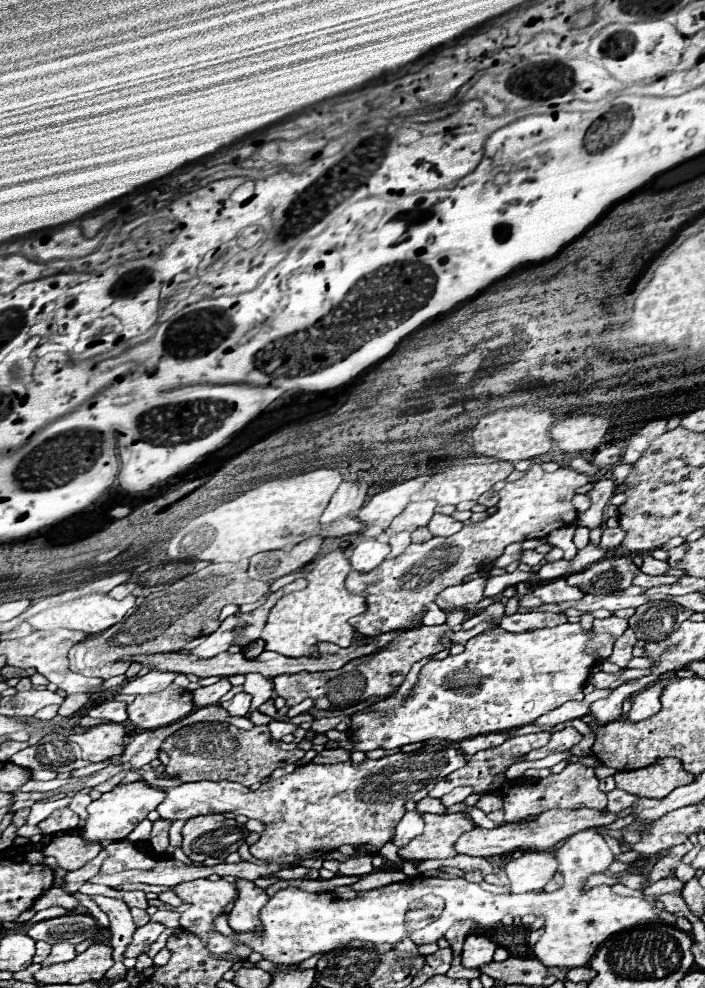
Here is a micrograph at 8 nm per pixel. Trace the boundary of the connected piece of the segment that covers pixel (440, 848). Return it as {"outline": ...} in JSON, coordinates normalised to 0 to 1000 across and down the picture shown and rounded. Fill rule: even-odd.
{"outline":[[[601,824],[604,838],[596,846],[584,848],[565,860],[573,870],[607,870],[607,868],[641,868],[647,866],[647,850],[672,838],[672,832],[661,824]]]}

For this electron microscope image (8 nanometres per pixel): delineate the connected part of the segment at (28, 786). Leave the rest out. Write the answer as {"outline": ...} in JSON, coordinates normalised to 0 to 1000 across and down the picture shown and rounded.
{"outline":[[[99,786],[95,788],[78,787],[71,790],[54,790],[54,789],[43,788],[38,793],[35,793],[28,798],[28,800],[33,802],[67,802],[67,801],[74,801],[87,798],[99,791],[105,793],[112,789],[116,789],[116,787],[118,786],[112,786],[112,787]]]}

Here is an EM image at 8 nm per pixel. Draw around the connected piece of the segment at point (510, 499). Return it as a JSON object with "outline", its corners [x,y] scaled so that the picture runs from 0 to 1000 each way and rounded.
{"outline":[[[755,470],[740,484],[721,488],[706,498],[709,506],[704,510],[704,520],[692,522],[687,528],[661,530],[652,538],[635,545],[613,545],[599,551],[582,551],[573,561],[542,569],[528,579],[511,581],[499,577],[491,585],[491,595],[502,601],[513,601],[522,617],[505,626],[496,626],[496,632],[516,644],[539,644],[545,640],[579,638],[582,634],[590,634],[630,595],[655,591],[661,583],[692,575],[721,551],[774,545],[786,534],[811,530],[820,522],[817,514],[811,512],[811,504],[817,502],[817,496],[834,488],[837,482],[811,474],[774,478],[766,470]]]}

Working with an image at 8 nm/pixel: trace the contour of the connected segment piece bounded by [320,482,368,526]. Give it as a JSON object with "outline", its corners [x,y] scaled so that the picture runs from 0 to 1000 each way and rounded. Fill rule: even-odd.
{"outline":[[[485,488],[482,494],[477,496],[477,500],[471,502],[465,514],[454,522],[454,528],[462,532],[462,530],[471,530],[474,526],[479,526],[482,522],[505,520],[519,506],[519,494],[522,494],[522,490],[516,490],[516,488]]]}

